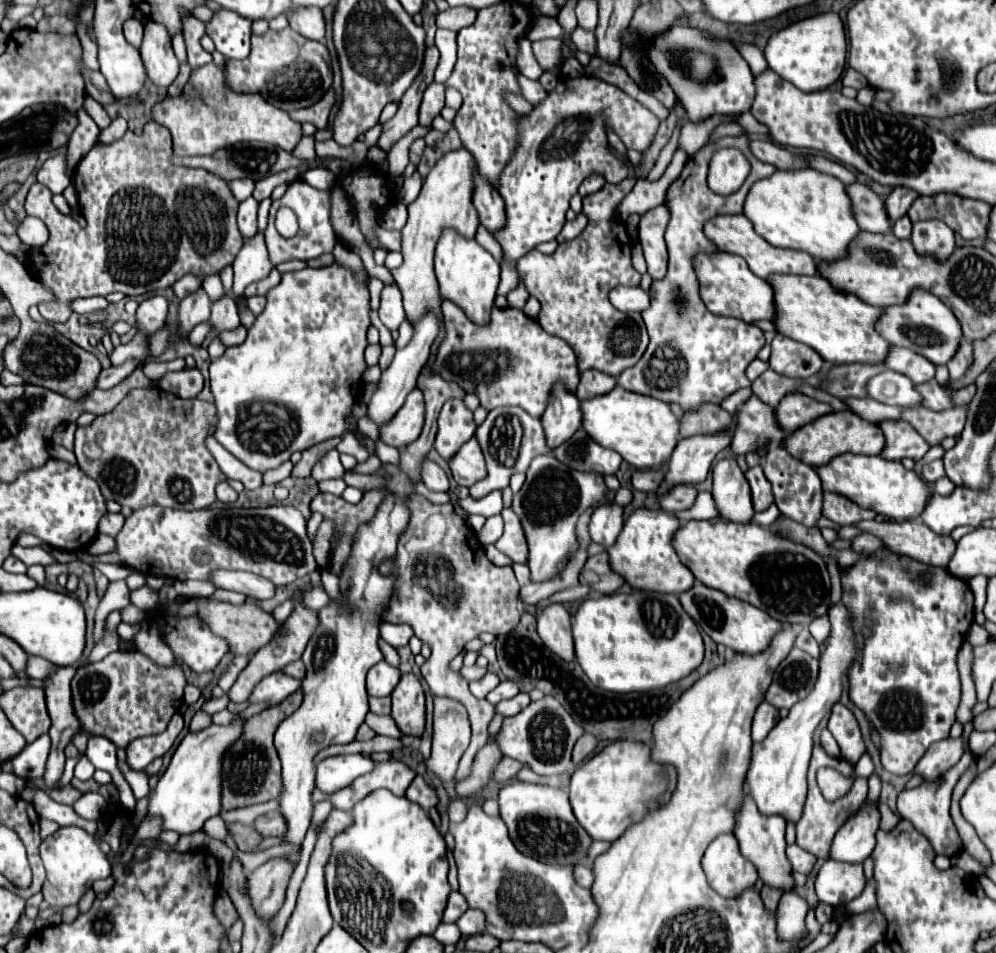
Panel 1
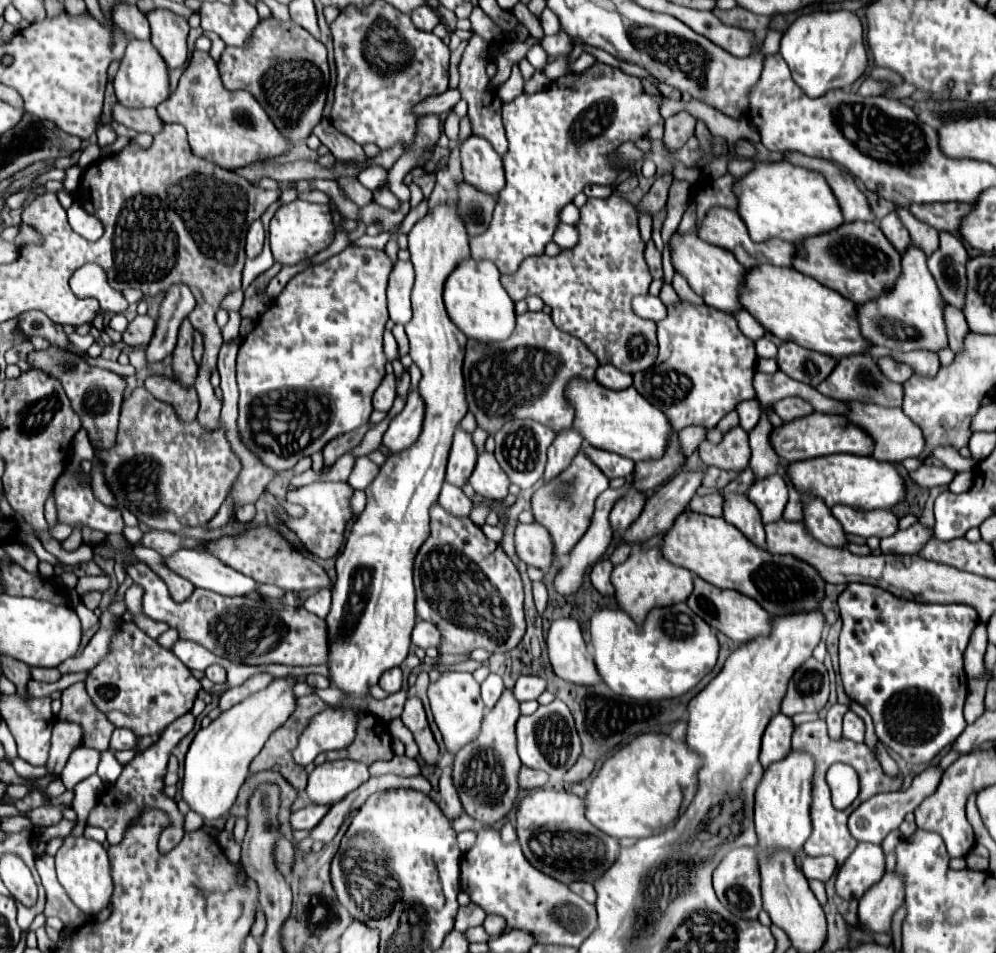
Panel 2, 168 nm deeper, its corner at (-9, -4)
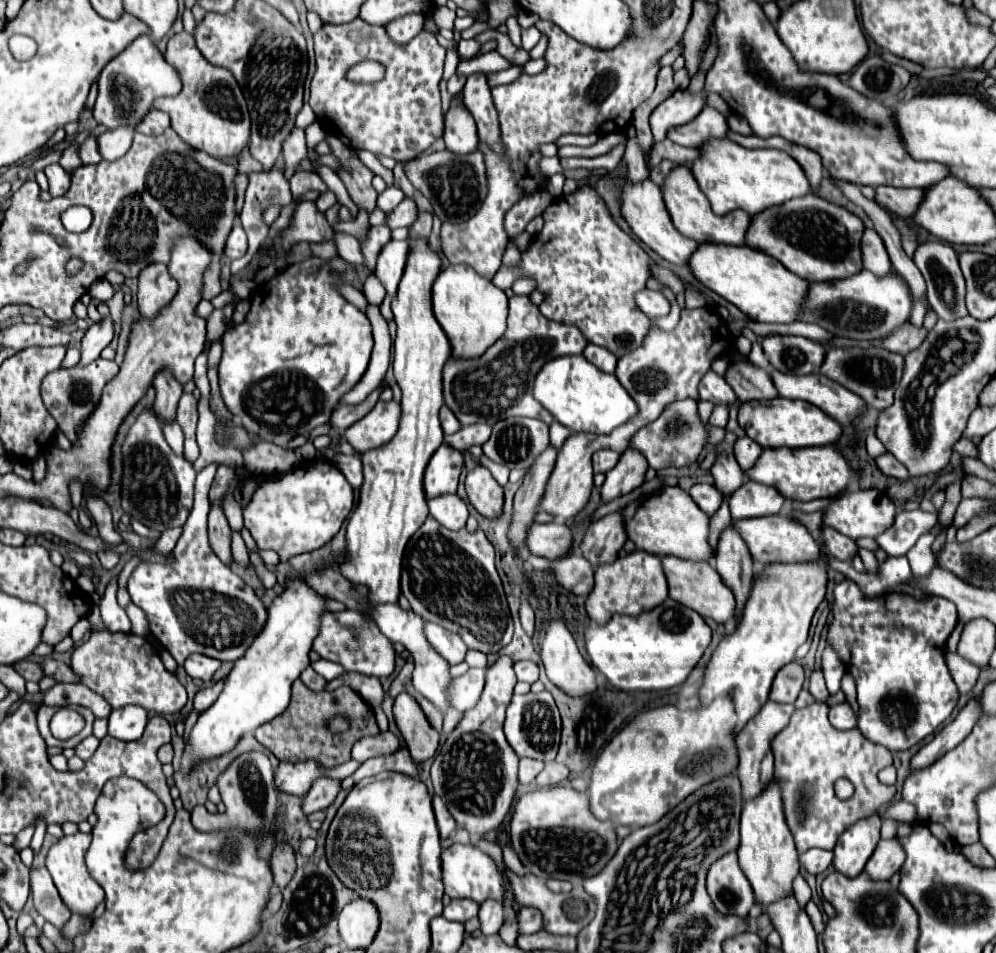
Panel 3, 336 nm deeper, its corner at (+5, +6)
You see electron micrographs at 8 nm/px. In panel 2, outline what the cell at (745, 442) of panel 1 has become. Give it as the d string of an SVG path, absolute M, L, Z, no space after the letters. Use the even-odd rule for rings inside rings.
M749 399L749 401L741 401L739 407L735 407L735 411L739 413L739 425L745 431L751 431L759 417L761 417L761 409L759 409L759 401L757 399Z

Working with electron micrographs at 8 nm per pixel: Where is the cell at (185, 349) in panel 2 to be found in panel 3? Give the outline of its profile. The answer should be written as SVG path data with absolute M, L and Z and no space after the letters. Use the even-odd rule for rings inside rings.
M163 369L161 373L155 375L153 387L155 387L155 393L157 393L155 403L153 403L157 417L161 417L161 421L173 421L177 401L183 393L183 383L179 383L179 379L169 369Z

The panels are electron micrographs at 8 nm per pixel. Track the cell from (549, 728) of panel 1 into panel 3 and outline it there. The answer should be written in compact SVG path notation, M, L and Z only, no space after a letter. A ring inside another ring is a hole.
M543 691L543 693L513 695L511 705L507 707L505 737L519 757L531 757L531 759L539 759L543 763L553 761L557 757L557 749L559 749L561 717L559 717L559 709L557 709L551 693Z

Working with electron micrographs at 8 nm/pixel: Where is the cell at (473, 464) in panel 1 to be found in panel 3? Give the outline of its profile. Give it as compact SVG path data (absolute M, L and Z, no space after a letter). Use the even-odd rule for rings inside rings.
M475 457L475 467L465 477L465 489L473 507L485 517L497 517L503 509L503 489L493 479L491 471Z

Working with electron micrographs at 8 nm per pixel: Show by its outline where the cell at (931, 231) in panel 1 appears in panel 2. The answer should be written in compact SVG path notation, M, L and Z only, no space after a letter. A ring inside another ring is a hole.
M941 233L939 239L941 239L941 245L927 259L927 267L935 277L945 303L963 311L965 285L967 285L965 263L969 261L969 255L963 247L963 241L957 235Z

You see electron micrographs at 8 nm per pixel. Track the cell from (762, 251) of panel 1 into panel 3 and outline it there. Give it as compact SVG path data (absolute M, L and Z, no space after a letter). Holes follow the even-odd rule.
M683 165L673 169L669 173L669 177L665 179L663 199L665 199L665 205L669 209L673 225L685 237L693 237L697 241L717 243L717 245L745 245L745 235L747 235L749 225L751 225L749 213L741 213L737 209L737 213L729 213L729 217L717 217L711 209L709 199L701 193L697 181L693 179L693 175Z

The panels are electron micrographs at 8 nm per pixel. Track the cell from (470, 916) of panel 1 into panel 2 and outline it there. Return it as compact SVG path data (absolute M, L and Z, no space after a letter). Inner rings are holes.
M487 915L483 927L491 937L499 937L507 929L507 923L503 923L503 917L499 917L499 915Z

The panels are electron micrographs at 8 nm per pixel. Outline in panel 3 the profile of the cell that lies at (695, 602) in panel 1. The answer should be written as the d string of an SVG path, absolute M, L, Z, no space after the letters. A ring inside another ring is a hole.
M663 557L663 569L667 575L667 583L671 585L671 599L679 601L685 607L691 607L693 611L697 611L701 617L711 617L717 623L727 623L731 619L735 619L735 609L737 609L737 601L733 591L723 583L721 575L713 569L713 565L709 563L693 563L693 561L685 561L679 557Z

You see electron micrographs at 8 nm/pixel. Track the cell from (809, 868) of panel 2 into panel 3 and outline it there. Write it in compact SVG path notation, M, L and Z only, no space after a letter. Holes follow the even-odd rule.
M809 849L805 853L799 853L801 867L811 875L823 873L831 865L831 861L833 861L833 853L825 849Z

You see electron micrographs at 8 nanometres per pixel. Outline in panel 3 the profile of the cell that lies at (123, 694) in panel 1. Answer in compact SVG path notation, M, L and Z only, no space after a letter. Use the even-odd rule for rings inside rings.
M91 607L87 619L93 625L93 633L83 645L73 649L73 655L71 655L71 669L85 687L89 687L97 695L101 695L113 709L121 709L121 707L127 707L127 705L139 705L139 707L143 707L143 709L147 709L149 713L155 713L155 715L171 715L171 713L179 713L185 707L185 703L187 703L185 687L179 683L179 679L175 675L171 675L163 667L161 657L157 655L155 647L145 637L133 635L133 633L121 633L121 631L113 633L113 631L109 631L103 625L99 607Z

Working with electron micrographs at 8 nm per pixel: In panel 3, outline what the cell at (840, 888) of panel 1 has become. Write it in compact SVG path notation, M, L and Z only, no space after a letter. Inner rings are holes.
M879 815L867 817L851 825L837 841L833 853L833 867L835 871L847 875L847 877L857 877L869 857L873 855L877 843L879 843L879 829L881 829L881 819Z

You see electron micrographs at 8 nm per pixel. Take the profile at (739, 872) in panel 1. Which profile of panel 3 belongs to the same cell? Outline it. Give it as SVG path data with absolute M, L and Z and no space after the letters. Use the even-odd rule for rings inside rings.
M737 851L719 857L707 871L707 893L717 911L747 917L755 893L737 863Z

